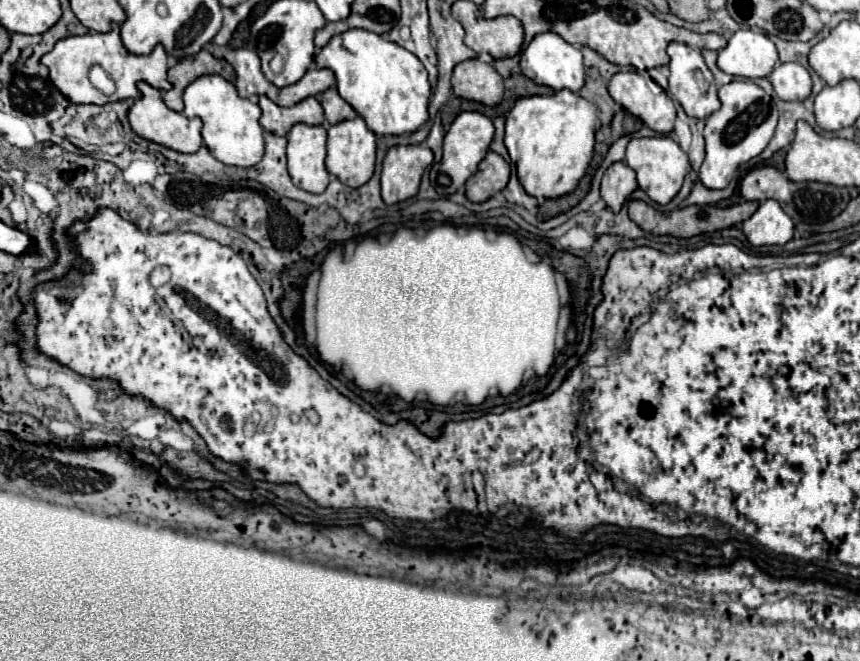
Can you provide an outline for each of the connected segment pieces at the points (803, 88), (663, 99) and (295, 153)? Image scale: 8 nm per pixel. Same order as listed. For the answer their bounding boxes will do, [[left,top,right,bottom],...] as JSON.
[[769,62,811,102],[609,72,673,134],[287,124,329,194]]

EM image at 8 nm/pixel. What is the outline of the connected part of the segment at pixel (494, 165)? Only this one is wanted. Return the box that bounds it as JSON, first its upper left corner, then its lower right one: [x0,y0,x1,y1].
[465,152,509,202]

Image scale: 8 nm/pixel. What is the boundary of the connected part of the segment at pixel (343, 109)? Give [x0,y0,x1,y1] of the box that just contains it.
[319,86,357,124]

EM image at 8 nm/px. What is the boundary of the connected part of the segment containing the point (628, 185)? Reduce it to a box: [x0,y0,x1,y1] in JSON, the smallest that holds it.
[601,162,637,212]

